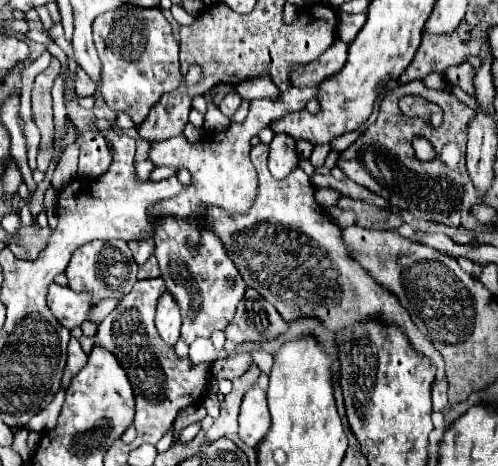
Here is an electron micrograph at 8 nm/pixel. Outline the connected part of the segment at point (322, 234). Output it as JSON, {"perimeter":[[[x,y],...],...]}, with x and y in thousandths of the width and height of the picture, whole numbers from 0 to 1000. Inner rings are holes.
{"perimeter":[[[516,309],[504,318],[504,348],[520,373],[520,416],[500,459],[456,464],[444,459],[444,446],[424,446],[416,472],[416,485],[440,502],[456,545],[468,554],[496,614],[532,635],[572,691],[624,678],[637,682],[653,708],[681,708],[757,678],[777,695],[805,700],[829,747],[878,785],[878,811],[865,841],[869,880],[894,880],[902,863],[886,760],[825,691],[821,670],[801,652],[797,635],[757,609],[741,584],[701,549],[685,489],[673,485],[653,451],[633,433],[633,399],[620,378],[596,361],[572,386],[548,382],[536,361],[536,330],[536,309]]]}

